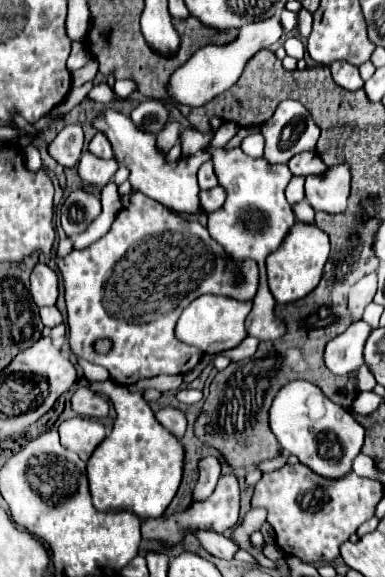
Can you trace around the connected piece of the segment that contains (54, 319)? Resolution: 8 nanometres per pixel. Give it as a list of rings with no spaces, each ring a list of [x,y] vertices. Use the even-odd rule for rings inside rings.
[[[56,306],[40,308],[40,318],[42,318],[42,324],[44,324],[44,326],[48,326],[48,328],[62,324],[62,314],[56,310]]]

